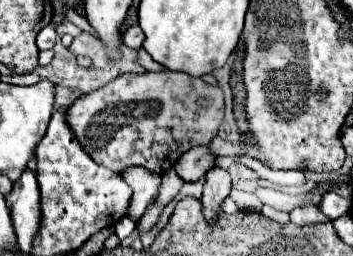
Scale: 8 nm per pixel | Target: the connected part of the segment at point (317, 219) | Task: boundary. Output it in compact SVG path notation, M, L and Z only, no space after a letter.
M306 205L306 207L298 207L290 213L290 221L304 227L304 225L310 225L310 223L324 223L328 221L328 217L318 211L314 205Z

